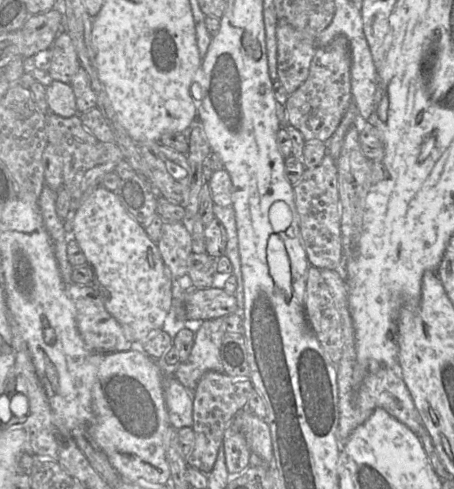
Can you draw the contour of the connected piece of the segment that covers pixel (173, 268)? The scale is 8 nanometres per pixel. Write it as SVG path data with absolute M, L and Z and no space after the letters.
M164 222L156 244L172 279L184 276L192 252L192 237L184 222Z

